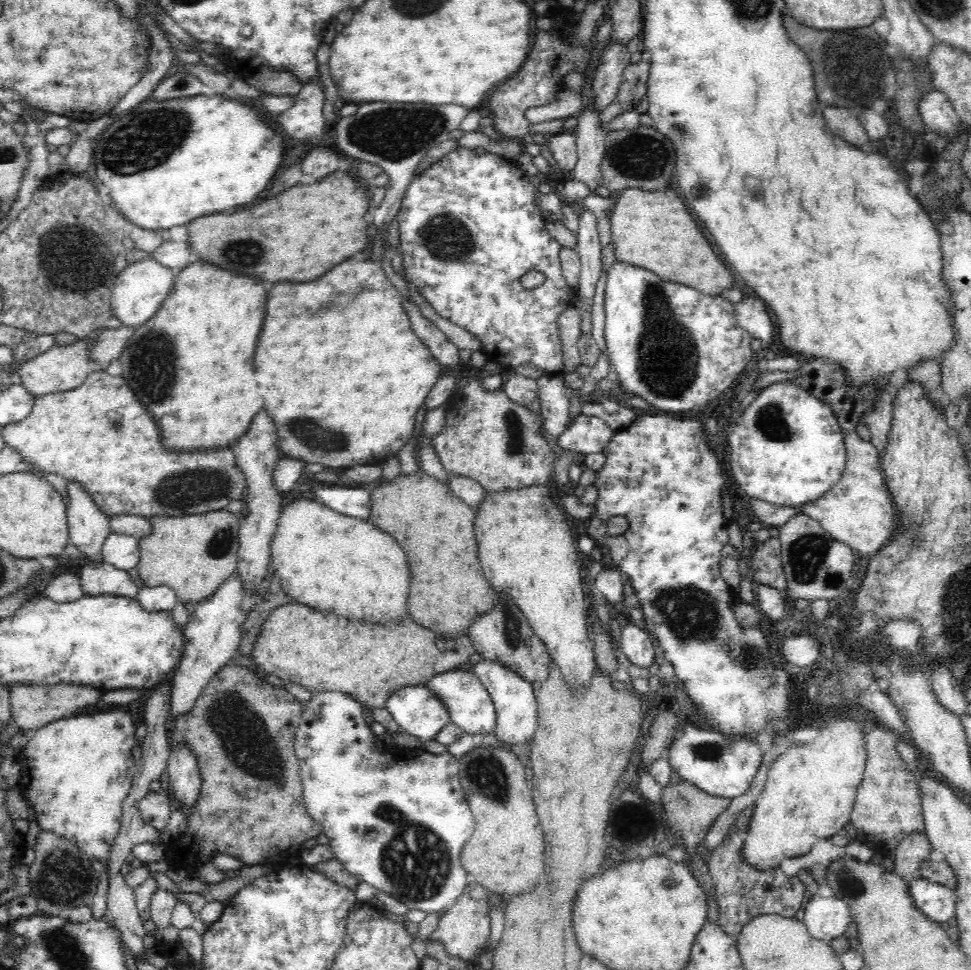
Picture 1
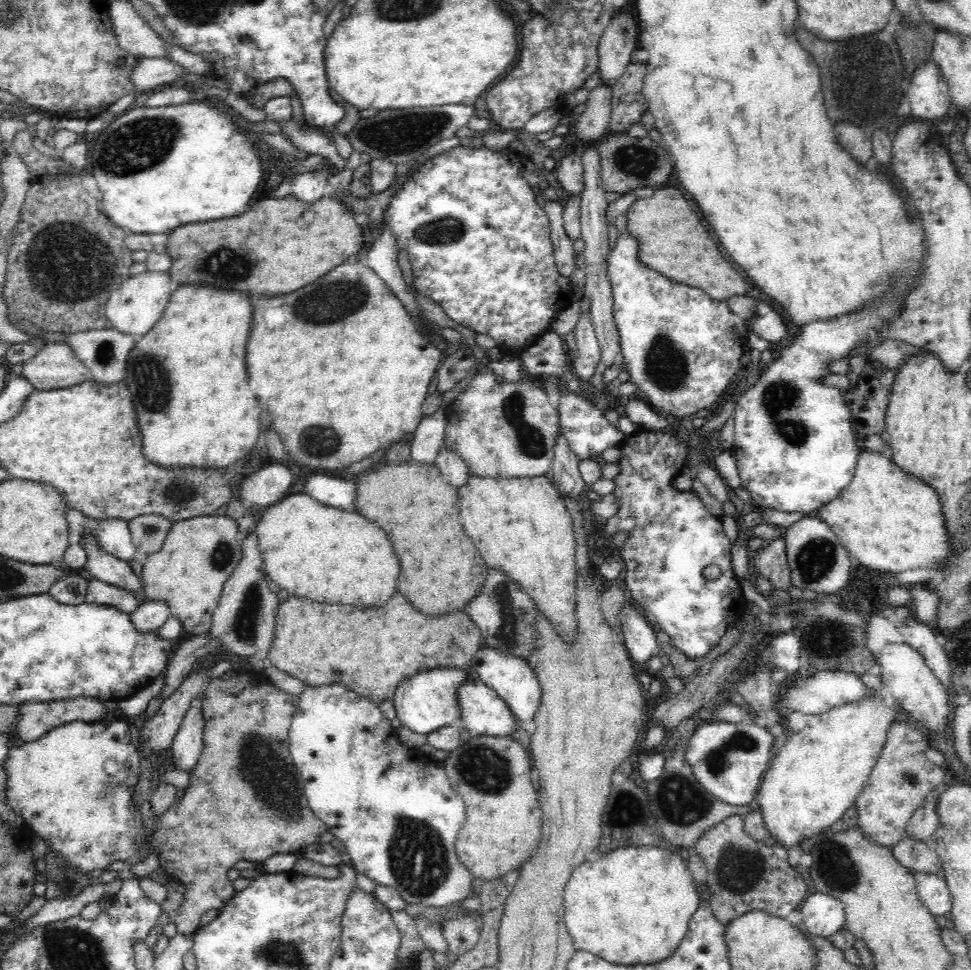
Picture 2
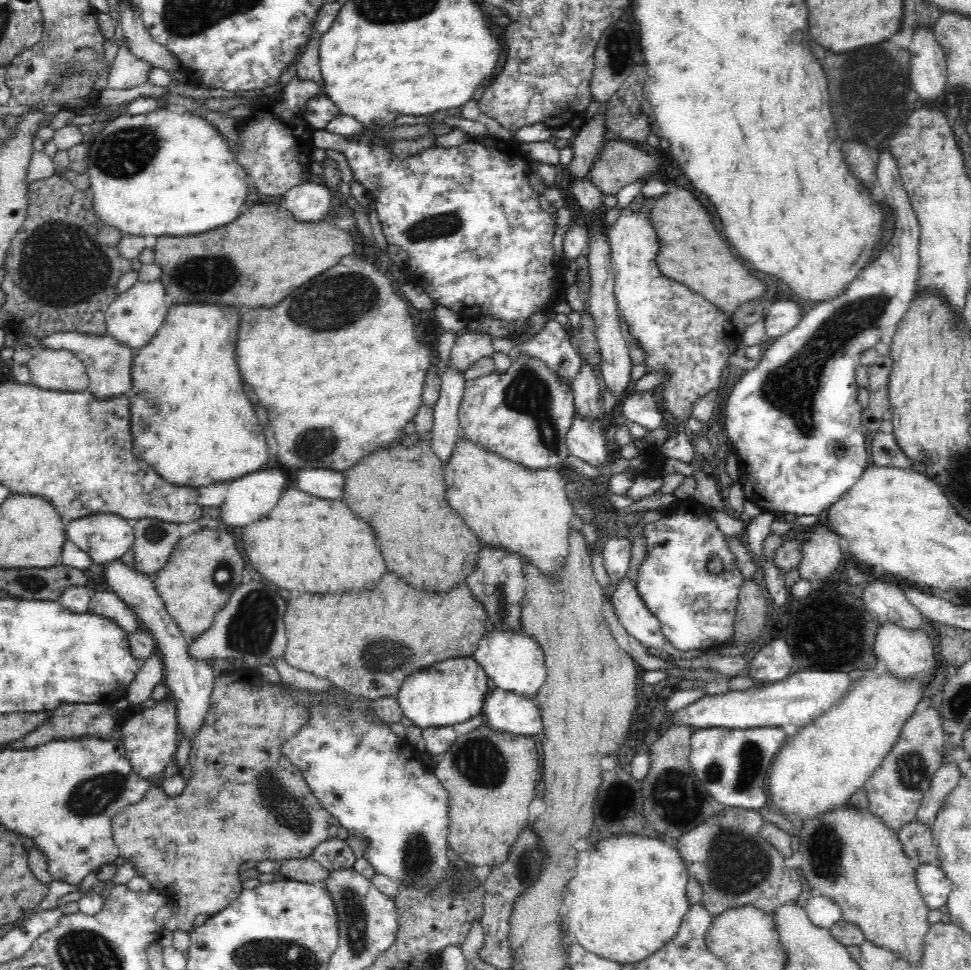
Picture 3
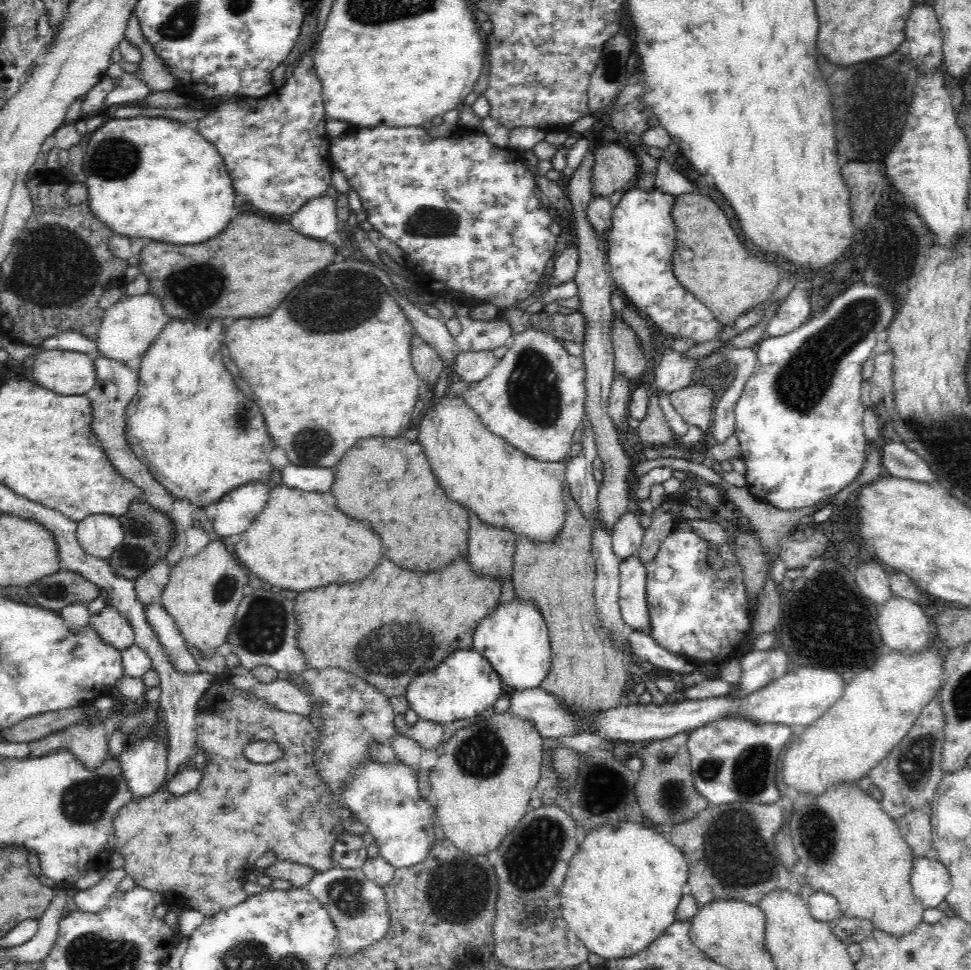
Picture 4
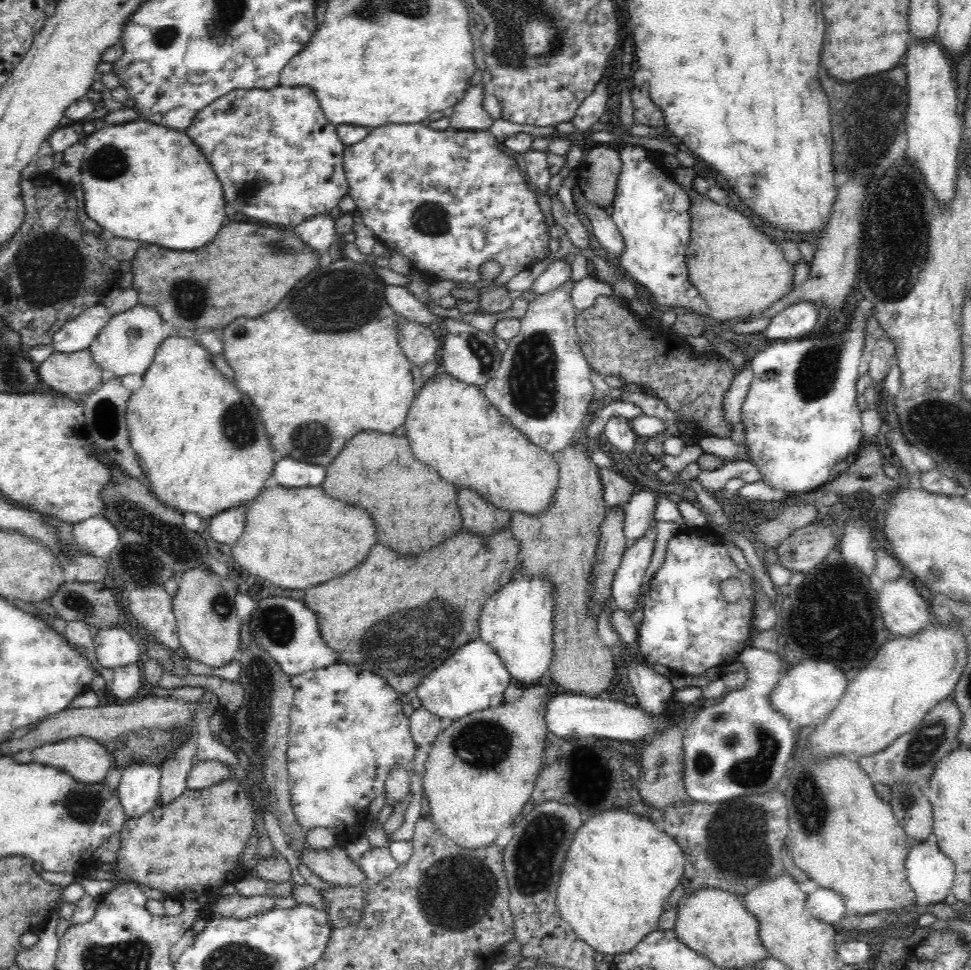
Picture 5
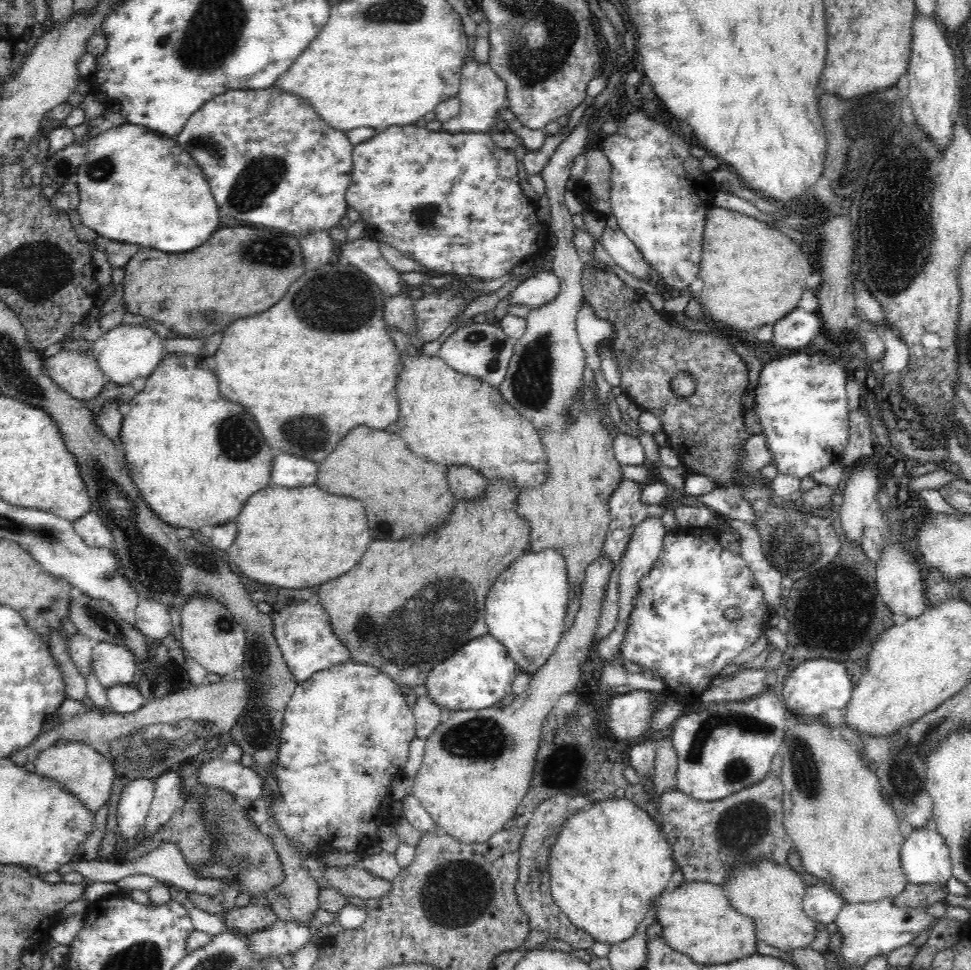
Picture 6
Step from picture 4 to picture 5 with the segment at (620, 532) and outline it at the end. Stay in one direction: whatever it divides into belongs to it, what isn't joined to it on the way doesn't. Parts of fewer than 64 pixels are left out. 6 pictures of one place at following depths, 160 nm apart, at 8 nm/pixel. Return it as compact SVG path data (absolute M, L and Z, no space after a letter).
M640 490L625 504L623 531L628 544L647 536L650 524L655 520L653 517L655 495L652 490Z

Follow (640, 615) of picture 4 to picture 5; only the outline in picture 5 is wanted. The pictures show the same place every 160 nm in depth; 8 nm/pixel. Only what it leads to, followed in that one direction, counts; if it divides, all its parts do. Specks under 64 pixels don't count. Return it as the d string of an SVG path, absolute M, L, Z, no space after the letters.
M644 536L630 543L624 551L616 569L611 596L618 609L630 613L641 613L640 598L642 583L649 566L654 546L654 538Z

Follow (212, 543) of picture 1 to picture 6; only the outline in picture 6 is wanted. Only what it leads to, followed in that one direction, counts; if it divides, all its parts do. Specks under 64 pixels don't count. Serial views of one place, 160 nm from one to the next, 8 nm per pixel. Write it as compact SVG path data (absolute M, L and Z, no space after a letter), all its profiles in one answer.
M206 594L193 596L182 605L180 620L180 644L184 652L201 664L207 672L224 676L232 670L240 670L244 662L245 630L235 622L232 613Z

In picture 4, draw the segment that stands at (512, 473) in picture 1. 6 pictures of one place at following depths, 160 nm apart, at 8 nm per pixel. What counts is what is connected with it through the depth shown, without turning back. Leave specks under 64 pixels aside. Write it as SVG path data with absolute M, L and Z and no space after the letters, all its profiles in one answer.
M528 327L528 330L522 332L522 334L516 334L512 337L509 344L509 350L506 352L506 356L497 362L496 367L488 373L482 380L478 382L469 383L469 388L465 393L465 403L470 409L474 410L474 413L478 414L478 421L482 422L482 425L486 426L486 429L490 430L490 433L496 435L496 437L502 437L508 445L514 446L514 449L522 451L526 456L538 459L539 462L566 462L568 459L568 453L570 452L570 445L572 442L572 436L575 431L579 429L582 416L584 416L585 408L585 363L580 358L570 356L566 350L566 346L563 347L559 340L554 335L545 334L545 332L537 331L534 327Z

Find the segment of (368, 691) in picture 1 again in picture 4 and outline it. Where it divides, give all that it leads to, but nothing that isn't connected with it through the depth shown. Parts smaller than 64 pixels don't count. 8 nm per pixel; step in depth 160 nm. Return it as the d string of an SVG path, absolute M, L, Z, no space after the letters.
M382 558L382 560L378 562L378 566L374 568L374 572L372 572L368 578L360 580L360 582L352 582L352 584L344 584L344 586L330 584L330 586L322 586L322 588L316 588L316 590L306 590L306 592L302 592L302 594L297 594L298 596L294 599L294 608L296 608L296 610L294 610L294 618L296 618L298 622L298 649L301 650L302 654L305 654L306 666L308 669L322 670L326 667L334 667L334 669L352 673L354 677L362 678L362 681L368 683L368 685L374 686L374 689L382 691L382 693L386 694L388 697L404 695L412 678L428 670L432 670L435 666L444 662L454 651L472 648L473 636L478 623L498 607L500 589L500 579L478 577L478 574L474 574L474 572L470 570L470 566L468 566L466 560L454 562L454 564L450 564L450 566L444 568L444 570L436 570L436 572L428 572L428 574L416 574L416 572L410 572L410 570L402 570L402 568L398 568L396 564L392 564L390 560Z

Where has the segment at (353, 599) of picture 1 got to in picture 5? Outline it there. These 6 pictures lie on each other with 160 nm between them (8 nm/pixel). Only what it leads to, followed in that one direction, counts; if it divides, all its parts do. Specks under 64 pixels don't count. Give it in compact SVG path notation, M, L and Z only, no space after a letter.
M265 488L250 502L244 534L232 546L234 559L252 576L260 576L274 586L304 590L344 574L366 560L376 544L370 516L350 504L332 500L318 488Z

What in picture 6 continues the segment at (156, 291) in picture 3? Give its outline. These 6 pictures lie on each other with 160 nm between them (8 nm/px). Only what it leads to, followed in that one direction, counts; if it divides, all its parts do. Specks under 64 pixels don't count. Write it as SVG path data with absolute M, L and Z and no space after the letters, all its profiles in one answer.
M123 324L103 333L93 343L93 354L98 367L107 378L118 385L126 385L132 378L150 376L152 370L163 360L166 352L164 341L159 334L147 324Z

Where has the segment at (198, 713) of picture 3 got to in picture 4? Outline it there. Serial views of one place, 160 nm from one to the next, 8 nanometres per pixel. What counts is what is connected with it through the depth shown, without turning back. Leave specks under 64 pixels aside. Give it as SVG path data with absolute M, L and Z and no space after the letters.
M157 601L146 606L142 605L142 611L146 617L146 623L156 633L162 649L166 651L168 661L172 663L174 671L182 673L182 675L199 673L201 670L198 668L198 661L188 651L182 633L179 632L174 619L163 607L162 602Z

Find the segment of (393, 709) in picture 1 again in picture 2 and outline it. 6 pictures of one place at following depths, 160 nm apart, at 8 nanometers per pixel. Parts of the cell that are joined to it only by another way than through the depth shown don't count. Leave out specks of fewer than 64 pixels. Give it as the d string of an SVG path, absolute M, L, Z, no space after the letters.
M451 667L450 669L420 671L418 674L402 679L392 698L401 726L416 734L427 735L439 728L456 724L460 716L458 686L461 686L461 683L469 679L471 675L469 669Z

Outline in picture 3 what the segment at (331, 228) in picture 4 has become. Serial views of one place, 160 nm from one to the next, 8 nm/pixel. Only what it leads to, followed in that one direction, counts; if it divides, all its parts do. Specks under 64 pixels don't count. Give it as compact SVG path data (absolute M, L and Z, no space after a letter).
M300 182L292 186L286 194L286 208L294 214L296 220L302 222L318 222L324 220L330 210L332 194L327 186L314 182Z

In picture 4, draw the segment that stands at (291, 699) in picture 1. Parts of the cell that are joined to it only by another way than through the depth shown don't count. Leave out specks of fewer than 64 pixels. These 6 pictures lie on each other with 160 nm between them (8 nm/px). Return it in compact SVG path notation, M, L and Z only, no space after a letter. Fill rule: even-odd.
M228 680L224 684L221 682L216 682L216 684L218 684L216 692L204 692L204 696L200 697L200 700L197 702L194 748L201 750L198 760L206 761L206 764L200 764L201 766L199 766L202 777L200 782L198 782L198 786L184 795L173 795L167 788L158 788L158 790L154 790L154 793L150 793L148 796L144 796L144 798L135 798L134 801L122 806L113 819L116 851L124 857L123 868L126 871L126 875L130 876L137 886L163 893L166 903L177 905L183 909L201 911L205 917L211 917L218 911L233 908L233 906L244 902L248 898L247 892L243 890L242 879L252 870L256 860L267 852L273 852L278 861L289 861L310 866L317 873L338 868L333 867L330 854L333 852L333 845L337 840L336 829L341 826L343 820L340 819L338 807L334 805L333 794L330 793L329 786L321 780L321 776L317 772L317 766L313 762L313 752L319 742L317 728L314 728L314 725L304 715L278 710L278 707L275 705L258 698L249 690L242 690L234 686ZM259 740L279 741L286 744L287 748L285 749L284 756L271 763L253 763L244 755L244 748L250 742Z

